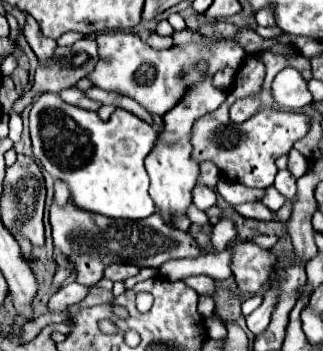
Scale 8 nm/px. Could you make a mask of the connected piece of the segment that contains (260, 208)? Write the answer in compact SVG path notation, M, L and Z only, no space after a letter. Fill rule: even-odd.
M247 202L241 206L235 206L235 210L245 218L255 218L255 220L265 220L265 222L273 220L273 212L261 202Z

